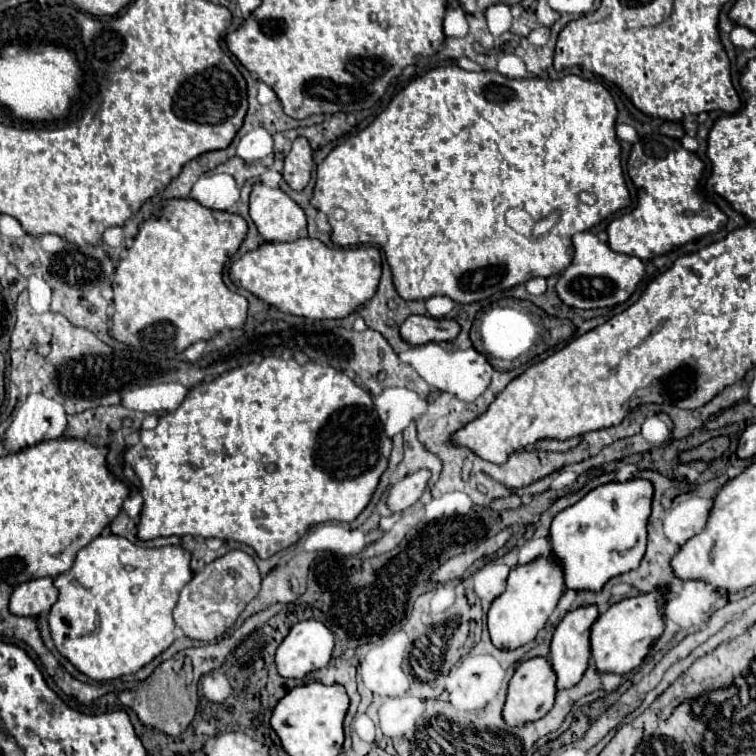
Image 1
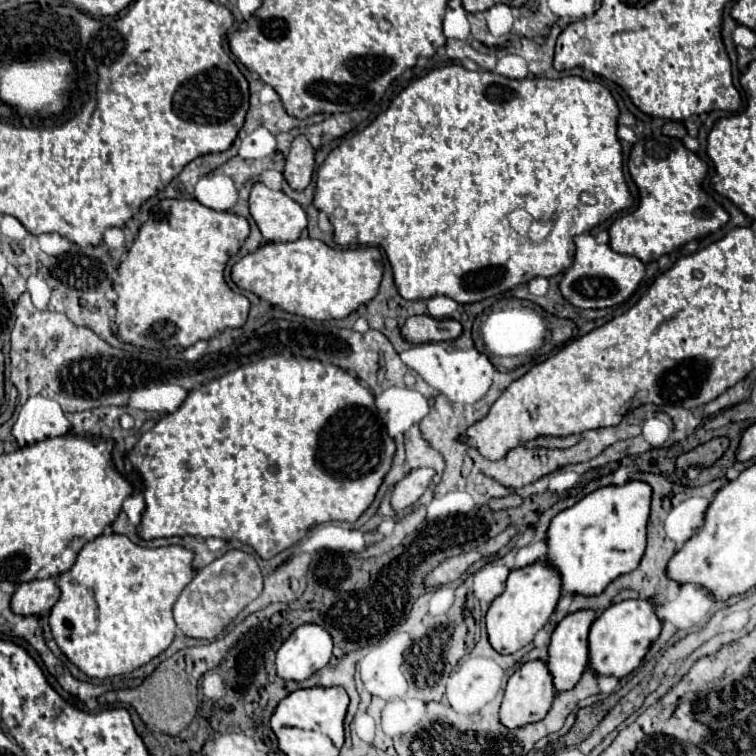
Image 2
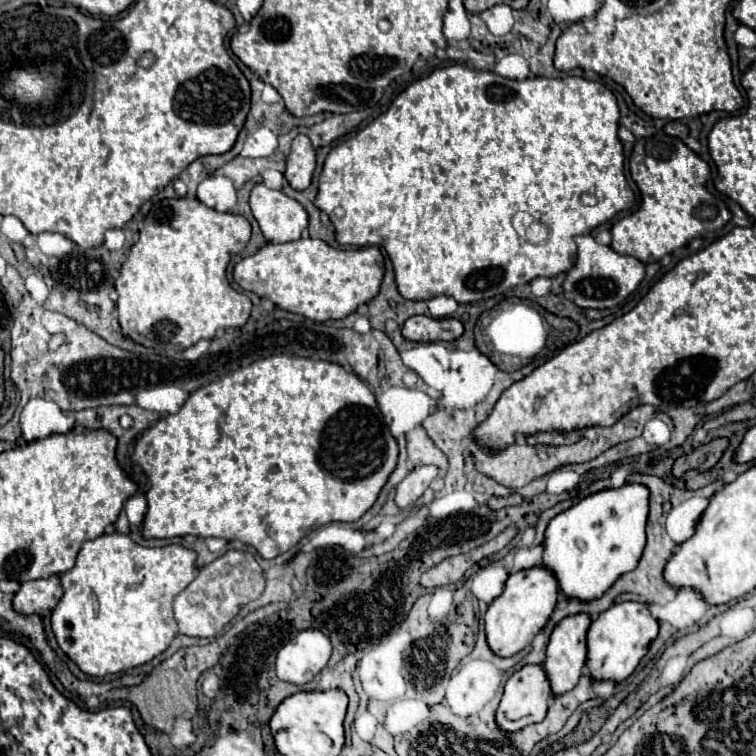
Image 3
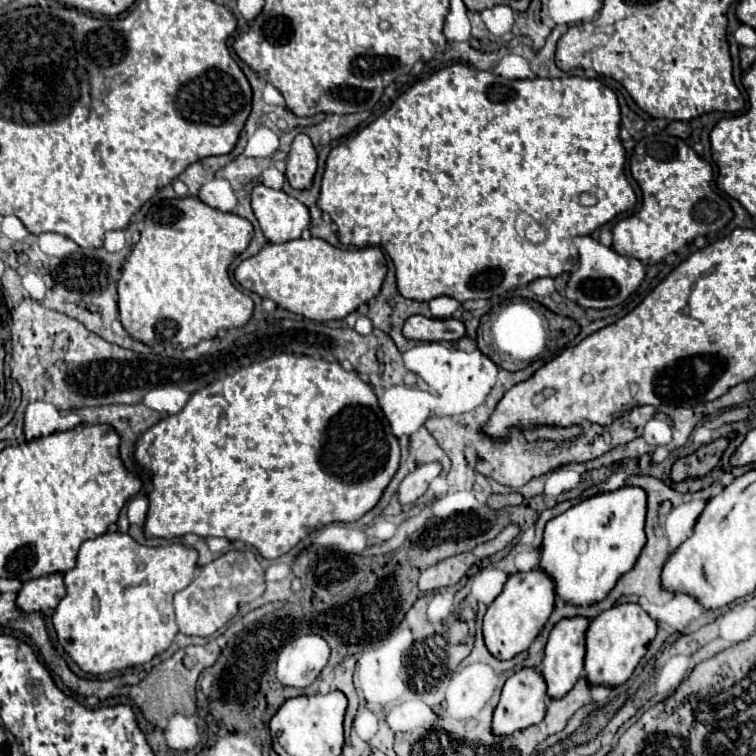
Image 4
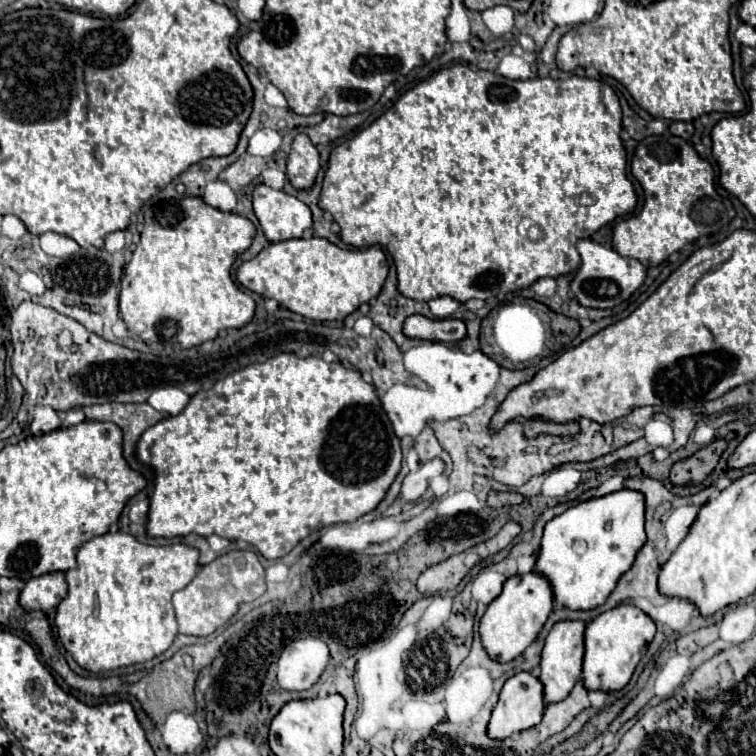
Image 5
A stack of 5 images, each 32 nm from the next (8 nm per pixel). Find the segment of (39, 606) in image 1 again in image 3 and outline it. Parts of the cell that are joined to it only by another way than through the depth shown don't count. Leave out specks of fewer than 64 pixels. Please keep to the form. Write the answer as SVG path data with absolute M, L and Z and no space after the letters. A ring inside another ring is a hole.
M60 576L40 578L24 582L22 588L14 596L14 610L20 614L44 614L52 612L52 608L62 598L64 590L60 584Z

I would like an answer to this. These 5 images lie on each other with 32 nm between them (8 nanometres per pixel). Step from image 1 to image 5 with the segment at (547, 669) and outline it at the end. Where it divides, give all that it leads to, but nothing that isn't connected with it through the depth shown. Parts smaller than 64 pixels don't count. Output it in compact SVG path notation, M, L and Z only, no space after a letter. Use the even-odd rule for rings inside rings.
M518 672L512 678L506 680L506 684L504 684L504 688L500 692L498 704L492 710L492 718L488 722L486 734L492 740L504 740L504 738L510 738L514 732L528 730L528 728L540 724L544 708L546 708L544 688L542 688L540 680L536 676L532 676L530 672Z

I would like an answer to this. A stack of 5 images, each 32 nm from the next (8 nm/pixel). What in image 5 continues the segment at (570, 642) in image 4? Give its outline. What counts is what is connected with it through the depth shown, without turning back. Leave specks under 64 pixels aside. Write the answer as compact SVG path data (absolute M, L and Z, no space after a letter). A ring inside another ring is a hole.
M558 622L542 648L542 660L540 660L540 682L544 686L544 700L548 704L564 700L568 692L572 692L574 684L582 676L582 658L584 658L584 622Z

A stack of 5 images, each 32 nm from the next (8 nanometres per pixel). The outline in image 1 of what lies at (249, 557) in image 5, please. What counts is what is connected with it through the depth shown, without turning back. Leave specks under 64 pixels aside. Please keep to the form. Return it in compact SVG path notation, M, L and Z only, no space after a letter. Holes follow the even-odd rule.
M230 550L222 558L210 562L182 588L174 606L174 622L188 638L214 642L236 622L246 604L256 598L260 592L260 582L262 576L254 558L242 550Z

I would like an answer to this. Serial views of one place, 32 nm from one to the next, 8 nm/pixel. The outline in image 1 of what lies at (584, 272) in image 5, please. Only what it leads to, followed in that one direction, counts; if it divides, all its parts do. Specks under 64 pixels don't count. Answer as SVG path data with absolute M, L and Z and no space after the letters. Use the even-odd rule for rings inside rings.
M580 232L572 240L574 260L556 282L556 292L562 302L574 308L606 308L626 302L644 276L644 262L636 256L610 250L608 244L598 242L598 238L590 232Z

